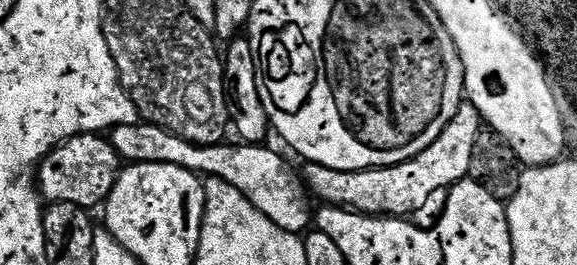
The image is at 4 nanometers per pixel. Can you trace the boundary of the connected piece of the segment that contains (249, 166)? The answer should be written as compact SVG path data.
M142 121L111 128L109 138L120 160L128 164L177 165L195 172L200 177L229 181L229 185L233 185L233 189L239 190L240 193L245 193L245 197L249 197L252 205L261 209L261 213L265 213L265 217L269 217L273 225L281 225L281 229L294 235L306 232L312 226L313 199L302 174L298 170L294 171L277 152L270 151L267 145L234 147L231 141L224 141L213 147L202 147L185 141L157 125Z

